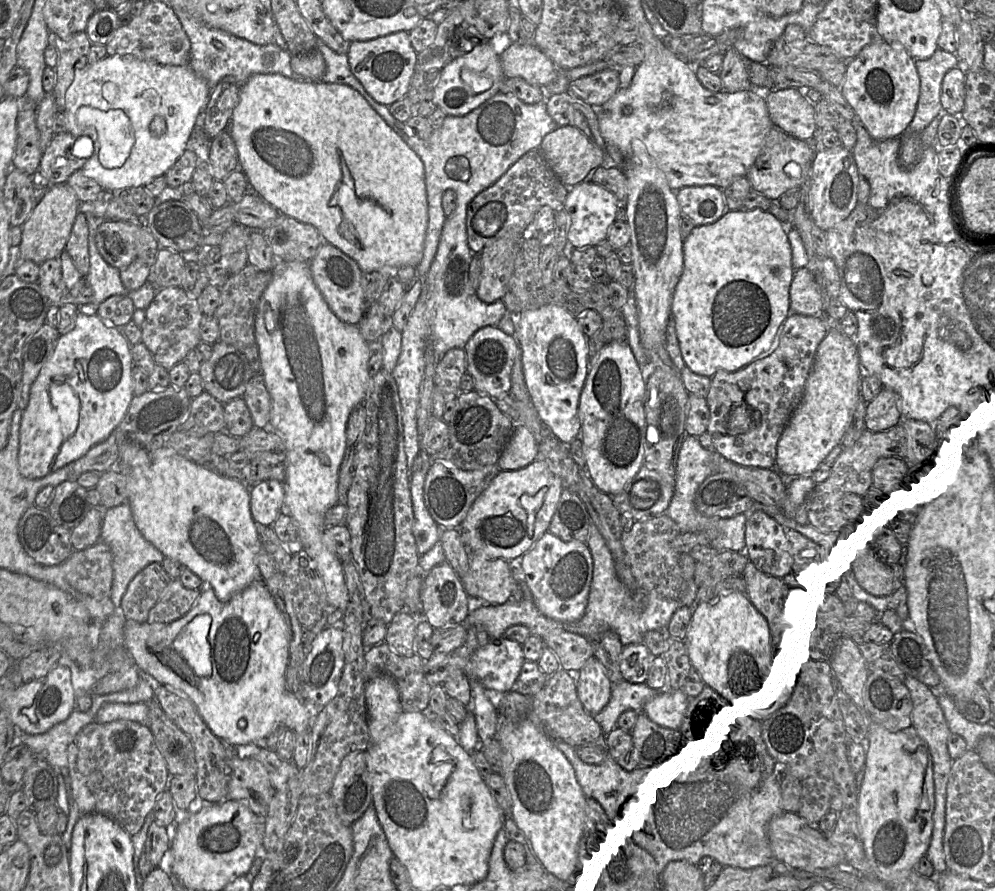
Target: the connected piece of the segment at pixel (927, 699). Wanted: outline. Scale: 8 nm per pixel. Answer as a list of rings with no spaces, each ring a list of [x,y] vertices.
[[[906,676],[903,683],[909,690],[913,702],[913,710],[911,715],[912,733],[918,736],[926,744],[932,758],[935,809],[933,813],[932,836],[926,857],[933,865],[935,875],[939,875],[948,871],[943,851],[943,835],[946,821],[947,783],[953,762],[947,747],[948,738],[951,732],[943,711],[938,703],[935,692],[912,676]]]

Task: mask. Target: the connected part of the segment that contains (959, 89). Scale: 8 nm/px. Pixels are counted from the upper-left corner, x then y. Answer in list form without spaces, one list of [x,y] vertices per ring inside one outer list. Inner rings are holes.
[[[961,66],[949,70],[944,76],[941,90],[943,110],[952,116],[960,116],[966,96],[966,71]]]

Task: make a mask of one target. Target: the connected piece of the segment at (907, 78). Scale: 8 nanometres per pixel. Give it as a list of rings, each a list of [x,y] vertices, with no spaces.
[[[882,40],[864,47],[856,57],[845,61],[847,69],[840,91],[858,121],[876,141],[900,138],[913,120],[919,99],[916,60],[900,44]]]

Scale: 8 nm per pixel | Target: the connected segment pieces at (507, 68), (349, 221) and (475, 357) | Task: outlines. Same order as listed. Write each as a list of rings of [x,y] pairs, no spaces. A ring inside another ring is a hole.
[[[512,43],[500,54],[503,74],[511,79],[523,78],[530,84],[544,88],[557,76],[557,67],[552,60],[533,43]]]
[[[278,73],[254,74],[240,87],[239,101],[233,110],[228,131],[236,145],[239,169],[243,171],[249,182],[248,192],[255,192],[280,214],[315,227],[324,242],[352,258],[364,273],[396,271],[404,265],[416,269],[421,262],[428,226],[423,162],[354,88],[345,84],[322,81],[292,80]]]
[[[488,325],[476,331],[464,347],[466,369],[474,379],[474,389],[496,399],[511,391],[512,367],[520,351],[513,335],[506,334],[499,326]]]

